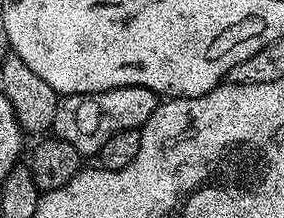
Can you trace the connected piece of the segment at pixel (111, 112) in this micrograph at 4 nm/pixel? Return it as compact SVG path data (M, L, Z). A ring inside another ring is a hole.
M118 87L117 89L107 89L101 93L69 93L60 97L58 111L54 111L51 132L66 143L70 143L70 147L74 147L81 155L88 155L88 153L96 155L99 154L102 143L106 143L106 139L110 139L110 135L127 129L143 129L144 124L150 119L150 115L154 115L157 104L158 94L146 87Z

